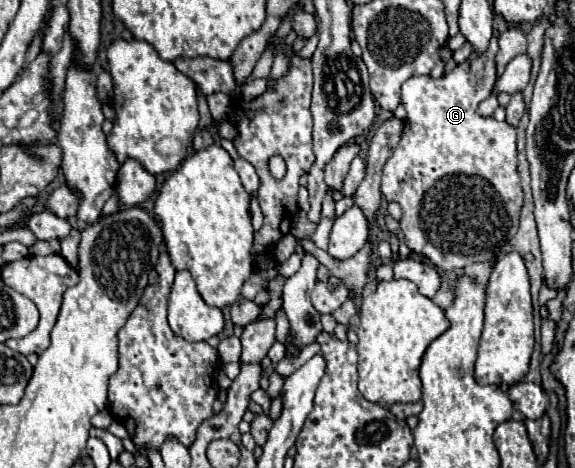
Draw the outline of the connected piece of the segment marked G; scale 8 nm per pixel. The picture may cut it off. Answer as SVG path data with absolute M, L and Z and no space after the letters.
M492 38L484 56L472 54L464 64L458 64L452 72L438 80L432 80L430 76L414 76L402 86L402 106L408 116L404 120L402 140L384 164L382 194L386 200L396 200L402 206L400 228L404 232L406 246L412 252L426 256L442 270L462 270L476 262L488 262L506 242L514 238L518 230L524 192L516 170L517 130L506 121L482 118L476 114L478 104L490 96L496 82L496 50L498 44L496 38Z

